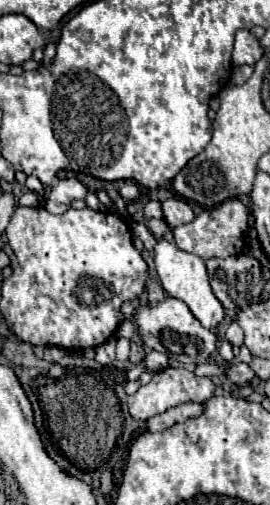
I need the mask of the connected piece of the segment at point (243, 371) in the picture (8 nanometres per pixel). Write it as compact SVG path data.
M234 362L230 364L230 370L226 374L226 378L232 382L232 384L246 384L246 382L252 382L254 380L254 370L244 364L244 362Z

